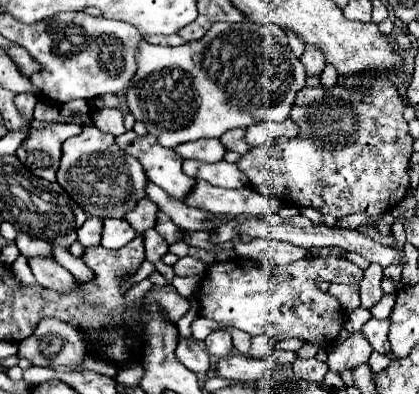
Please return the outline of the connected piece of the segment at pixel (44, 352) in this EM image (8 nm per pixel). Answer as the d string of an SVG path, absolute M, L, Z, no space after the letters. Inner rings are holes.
M43 318L33 336L19 344L19 358L27 358L33 366L79 366L85 354L81 330L59 318Z

